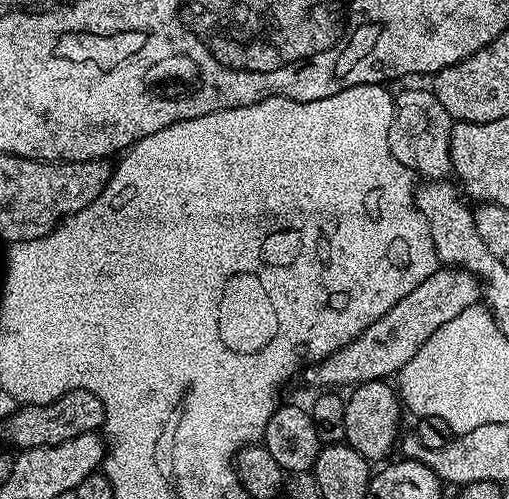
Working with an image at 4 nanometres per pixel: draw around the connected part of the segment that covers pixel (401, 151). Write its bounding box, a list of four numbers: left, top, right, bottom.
[388,89,452,181]

